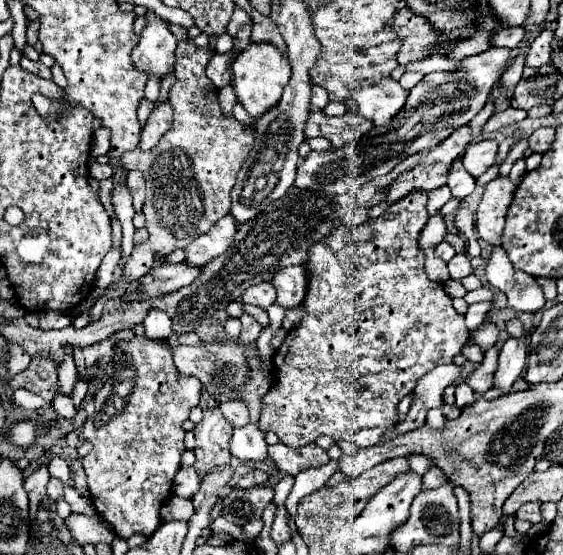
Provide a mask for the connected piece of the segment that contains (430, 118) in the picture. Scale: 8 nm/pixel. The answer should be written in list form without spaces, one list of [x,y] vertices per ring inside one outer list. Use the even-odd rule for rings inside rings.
[[[492,47],[480,55],[466,57],[454,71],[436,71],[426,75],[416,87],[410,89],[408,101],[436,101],[434,105],[416,107],[414,111],[402,109],[392,123],[384,127],[374,127],[370,135],[360,139],[356,145],[346,145],[336,151],[310,151],[310,155],[298,165],[296,187],[300,189],[320,189],[326,193],[354,193],[364,183],[390,173],[400,161],[412,153],[430,149],[450,137],[458,127],[472,121],[472,117],[486,105],[492,85],[500,79],[500,69],[508,61],[510,49]]]

